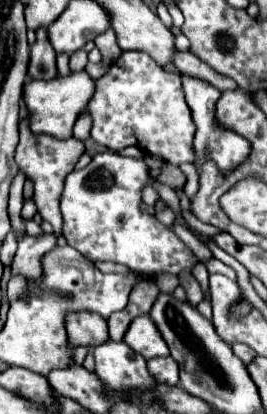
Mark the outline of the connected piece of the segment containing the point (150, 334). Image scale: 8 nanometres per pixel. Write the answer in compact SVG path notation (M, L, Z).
M149 314L139 316L139 320L131 322L131 328L127 330L123 342L129 344L135 352L139 352L147 360L155 356L169 356L169 348Z

